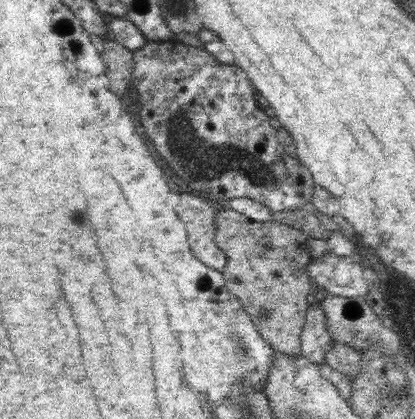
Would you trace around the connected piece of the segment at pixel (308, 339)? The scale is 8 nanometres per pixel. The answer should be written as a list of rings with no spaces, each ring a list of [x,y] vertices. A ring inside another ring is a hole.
[[[320,301],[309,306],[306,317],[306,325],[300,334],[301,356],[312,364],[324,364],[326,350],[330,348],[333,338],[327,331],[326,317]]]

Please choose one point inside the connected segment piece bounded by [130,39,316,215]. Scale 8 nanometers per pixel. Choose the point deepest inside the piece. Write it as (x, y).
(201, 115)

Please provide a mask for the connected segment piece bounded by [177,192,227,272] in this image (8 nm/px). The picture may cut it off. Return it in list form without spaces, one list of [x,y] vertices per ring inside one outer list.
[[[182,192],[177,195],[178,216],[184,221],[192,254],[210,268],[222,272],[227,258],[215,243],[216,211],[212,201]]]

